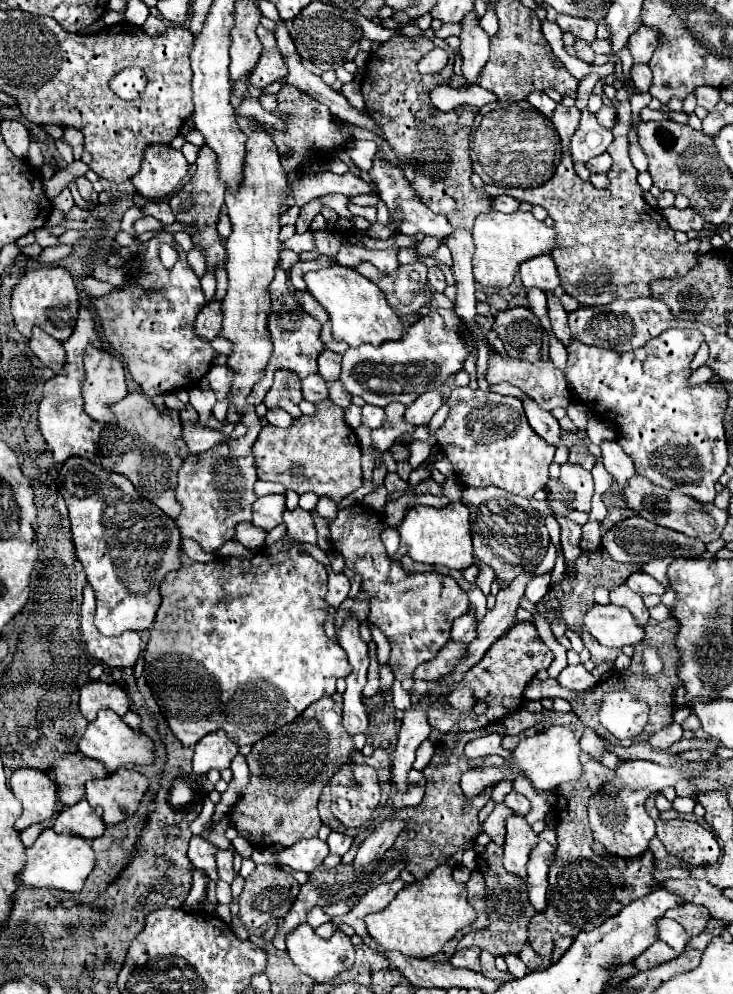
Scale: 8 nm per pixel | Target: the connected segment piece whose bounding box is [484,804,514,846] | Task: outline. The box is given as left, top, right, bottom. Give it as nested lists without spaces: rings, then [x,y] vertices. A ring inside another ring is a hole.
[[[496,804],[494,812],[486,818],[484,822],[484,832],[498,844],[504,844],[504,834],[506,834],[506,818],[512,816],[514,810],[510,810],[506,804]]]

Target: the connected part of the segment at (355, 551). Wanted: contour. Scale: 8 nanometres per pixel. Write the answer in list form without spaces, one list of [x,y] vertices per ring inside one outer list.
[[[362,504],[338,510],[336,520],[330,524],[330,540],[334,550],[338,550],[346,566],[356,570],[362,580],[362,590],[370,596],[370,614],[368,620],[380,628],[388,640],[392,640],[390,668],[394,678],[402,682],[404,690],[410,690],[414,684],[414,670],[418,664],[428,662],[444,648],[450,640],[452,622],[468,612],[468,596],[456,584],[454,578],[442,576],[436,572],[428,574],[404,574],[402,566],[396,560],[390,560],[386,548],[380,540],[384,522],[380,514]]]

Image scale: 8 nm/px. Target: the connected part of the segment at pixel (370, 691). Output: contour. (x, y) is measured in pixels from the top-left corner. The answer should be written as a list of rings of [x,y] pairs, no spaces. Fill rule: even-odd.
[[[372,642],[372,668],[368,668],[368,682],[362,690],[364,698],[372,698],[378,692],[378,668],[380,668],[380,664],[376,660],[376,644]]]

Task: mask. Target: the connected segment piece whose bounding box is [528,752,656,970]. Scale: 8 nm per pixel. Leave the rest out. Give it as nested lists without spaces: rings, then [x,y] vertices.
[[[582,752],[582,776],[576,782],[568,782],[562,788],[556,790],[556,837],[558,852],[556,852],[556,864],[550,866],[548,874],[548,908],[546,912],[538,912],[530,924],[528,924],[528,942],[534,948],[534,952],[542,958],[542,966],[538,970],[544,970],[552,964],[552,948],[554,948],[554,934],[560,936],[578,936],[580,932],[594,930],[604,920],[616,916],[626,904],[650,894],[650,884],[656,880],[652,878],[652,852],[644,852],[642,856],[634,860],[626,860],[628,868],[626,872],[620,872],[604,858],[596,856],[590,850],[592,844],[592,832],[588,826],[588,814],[586,804],[592,794],[598,792],[598,788],[614,778],[614,770],[602,766],[592,756]]]

